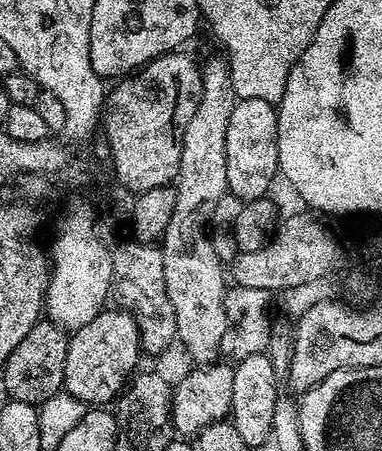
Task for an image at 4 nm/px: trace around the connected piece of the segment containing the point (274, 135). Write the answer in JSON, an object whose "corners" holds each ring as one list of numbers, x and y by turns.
{"corners":[[239,99,230,111,230,124,226,126,226,183,228,193,239,201,253,201,269,196,272,180,277,180,278,115,277,106,266,99]]}

